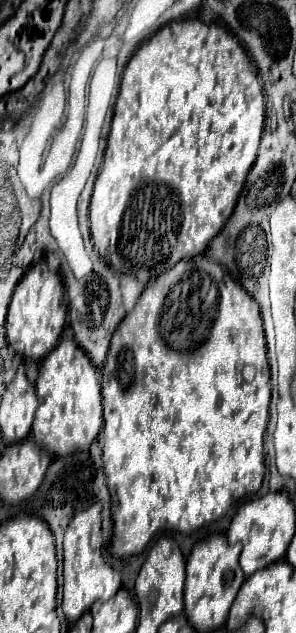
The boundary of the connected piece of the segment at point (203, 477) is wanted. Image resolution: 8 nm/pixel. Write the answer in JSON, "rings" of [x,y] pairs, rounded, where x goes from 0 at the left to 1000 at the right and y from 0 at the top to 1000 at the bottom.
{"rings":[[[669,403],[642,412],[608,412],[595,422],[547,431],[520,447],[500,447],[480,469],[466,472],[446,494],[419,501],[399,523],[378,532],[372,555],[345,583],[345,627],[351,627],[351,750],[358,766],[378,785],[378,826],[385,845],[372,858],[372,870],[399,883],[453,880],[493,867],[514,848],[541,836],[581,836],[601,842],[649,842],[676,836],[689,826],[716,826],[743,820],[824,779],[865,779],[885,766],[892,754],[892,681],[912,662],[912,580],[899,564],[899,536],[885,520],[885,501],[872,479],[831,463],[818,450],[804,450],[730,412],[696,403]]]}

